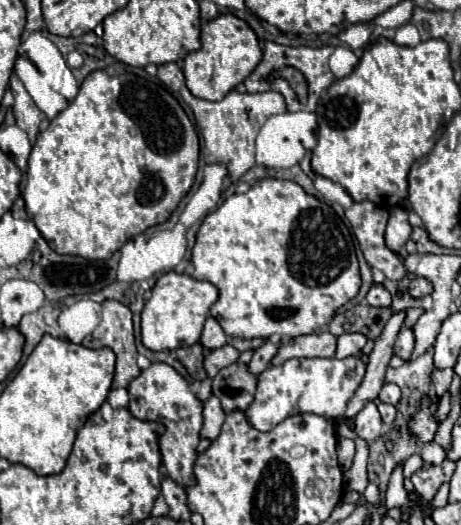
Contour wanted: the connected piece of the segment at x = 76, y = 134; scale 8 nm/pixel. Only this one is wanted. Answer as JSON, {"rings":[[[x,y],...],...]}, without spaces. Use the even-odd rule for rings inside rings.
{"rings":[[[92,71],[84,83],[80,85],[80,91],[76,95],[76,99],[72,101],[72,105],[68,105],[68,109],[60,111],[48,125],[46,131],[42,131],[38,135],[38,141],[32,147],[30,159],[28,159],[28,171],[26,171],[26,189],[24,189],[24,209],[28,213],[28,217],[34,221],[34,225],[40,229],[42,237],[48,241],[50,249],[60,253],[60,255],[78,255],[90,261],[96,259],[110,259],[112,253],[116,253],[128,239],[144,233],[148,227],[160,225],[164,221],[170,219],[172,211],[178,207],[178,203],[184,199],[184,195],[190,191],[194,177],[196,177],[196,169],[198,169],[198,135],[196,129],[192,125],[192,121],[188,119],[188,115],[184,113],[184,109],[180,107],[180,103],[174,99],[174,95],[160,83],[152,81],[152,79],[144,79],[138,75],[120,75],[120,77],[112,77],[106,71]]]}

